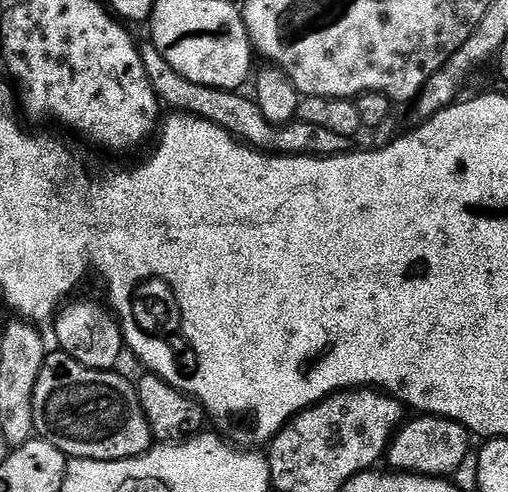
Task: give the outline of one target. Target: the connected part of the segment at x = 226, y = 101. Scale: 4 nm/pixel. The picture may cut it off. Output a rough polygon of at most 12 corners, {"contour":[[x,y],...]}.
{"contour":[[141,47],[163,107],[224,128],[271,156],[331,158],[351,139],[268,121],[253,97],[184,80]]}

